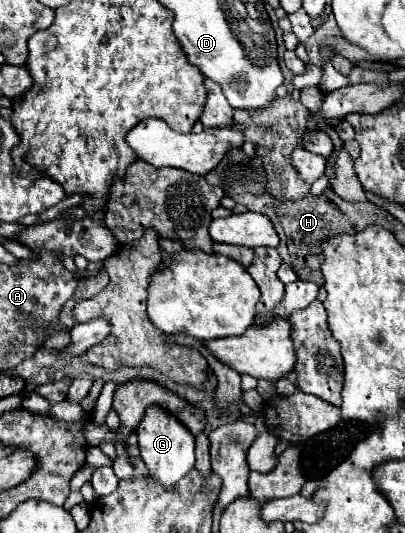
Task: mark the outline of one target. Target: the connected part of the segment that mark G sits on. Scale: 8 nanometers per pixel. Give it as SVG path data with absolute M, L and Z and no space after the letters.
M151 405L145 409L141 425L137 427L137 441L141 449L141 457L151 471L151 475L161 481L165 489L171 489L181 477L185 477L195 467L195 437L193 433L181 425L167 409L159 405Z

